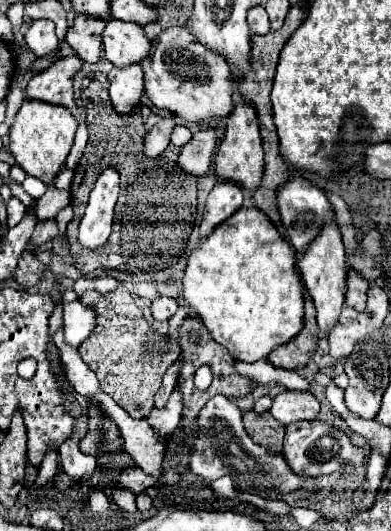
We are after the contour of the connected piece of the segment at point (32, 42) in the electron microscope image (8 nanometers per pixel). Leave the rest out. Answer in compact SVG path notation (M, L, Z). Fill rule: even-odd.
M37 19L37 21L33 21L31 29L25 35L25 41L27 41L27 47L37 57L49 55L51 51L57 49L57 43L59 43L59 39L55 35L55 23L49 21L49 19Z

